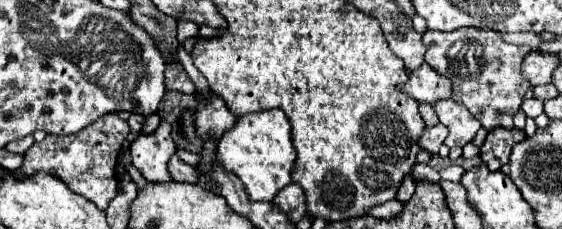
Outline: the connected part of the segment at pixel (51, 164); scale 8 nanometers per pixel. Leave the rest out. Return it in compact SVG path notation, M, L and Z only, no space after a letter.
M104 114L94 124L84 130L68 136L46 134L42 142L34 142L32 148L24 154L24 164L16 170L16 174L32 176L36 172L46 172L60 178L72 192L92 200L100 210L106 210L110 200L118 194L118 156L122 150L122 142L130 134L130 126L118 118L118 114Z

